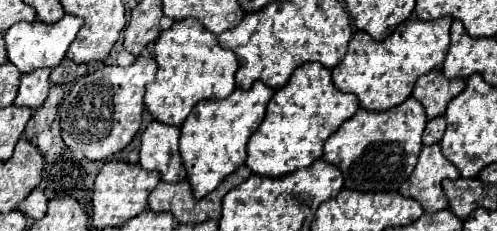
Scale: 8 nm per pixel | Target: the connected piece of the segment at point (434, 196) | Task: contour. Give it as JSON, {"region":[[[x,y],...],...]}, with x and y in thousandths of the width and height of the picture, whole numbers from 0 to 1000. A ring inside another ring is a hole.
{"region":[[[885,623],[853,632],[841,684],[841,710],[829,745],[829,762],[817,779],[813,805],[805,805],[809,848],[837,857],[853,918],[881,918],[889,900],[901,900],[901,866],[889,823],[889,779],[926,771],[922,727],[889,667]]]}

